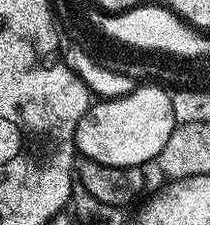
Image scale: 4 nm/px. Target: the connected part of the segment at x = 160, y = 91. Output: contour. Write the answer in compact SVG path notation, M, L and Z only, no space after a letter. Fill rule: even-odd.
M139 86L131 94L101 98L90 103L89 109L77 123L76 147L83 150L83 155L93 159L103 166L109 167L135 167L145 166L149 160L156 161L157 155L163 150L175 127L173 119L173 97L164 87ZM113 136L113 152L104 156L97 152L96 144L105 144Z

